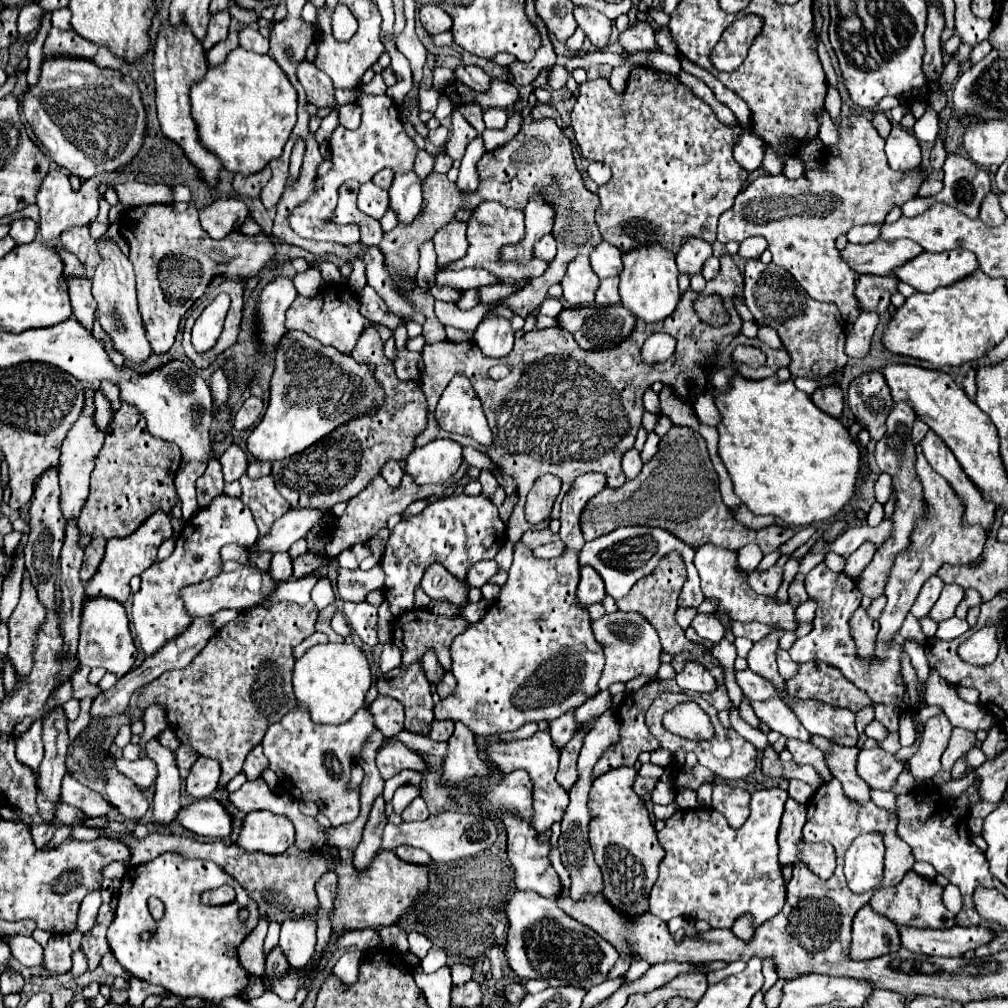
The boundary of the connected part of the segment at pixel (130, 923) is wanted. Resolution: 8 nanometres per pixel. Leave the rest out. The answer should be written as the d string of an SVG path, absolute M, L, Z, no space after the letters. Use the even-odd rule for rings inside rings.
M167 852L125 872L107 940L115 958L131 976L149 984L159 984L179 998L197 996L201 1000L219 1002L223 998L241 996L249 984L249 972L243 970L235 948L255 930L257 922L259 908L235 878L207 860L189 860L175 852ZM223 884L235 888L237 900L223 906L201 904L199 894L203 890ZM151 896L165 904L165 916L159 922L153 920L147 906ZM241 906L249 908L247 924L241 924L237 918ZM147 930L155 930L155 938L149 942L141 940L141 934Z

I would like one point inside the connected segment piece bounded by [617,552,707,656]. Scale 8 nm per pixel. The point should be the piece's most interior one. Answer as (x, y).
(655, 596)

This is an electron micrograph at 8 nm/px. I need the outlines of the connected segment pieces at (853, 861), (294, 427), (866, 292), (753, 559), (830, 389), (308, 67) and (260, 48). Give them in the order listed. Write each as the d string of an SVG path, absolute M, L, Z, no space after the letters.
M861 834L853 842L855 844L851 844L851 848L845 854L845 876L853 892L863 894L867 890L877 888L883 880L883 834Z
M287 330L275 352L275 372L269 386L269 406L261 422L247 438L247 450L257 460L283 460L299 454L323 436L329 436L339 424L355 416L375 412L383 404L379 382L367 368L337 348L311 340L305 332Z
M857 276L855 296L863 310L885 314L891 306L891 296L897 292L895 276Z
M747 544L745 548L741 548L737 552L737 562L739 562L739 566L743 566L745 572L753 572L757 568L757 564L761 562L761 558L763 558L763 552L755 544Z
M819 386L811 394L813 402L827 414L839 418L843 412L843 392L839 386Z
M301 60L297 64L297 80L305 88L307 100L311 104L315 104L317 108L321 106L335 108L335 90L333 90L331 78L325 72L317 70L313 62Z
M249 26L239 30L239 44L245 50L257 52L257 54L267 54L267 50L269 50L269 40L265 36L261 36L257 30L249 28Z

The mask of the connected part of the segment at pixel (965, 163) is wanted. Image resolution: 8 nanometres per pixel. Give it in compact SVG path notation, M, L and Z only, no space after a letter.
M953 152L947 154L945 160L945 178L943 178L943 190L935 196L929 198L913 198L909 202L903 204L903 216L919 216L923 214L931 204L951 204L953 208L961 210L963 214L971 216L971 218L979 218L979 208L983 202L983 196L987 196L987 192L991 192L991 176L987 170L981 170L977 164L973 164L973 160L967 160L967 156Z

